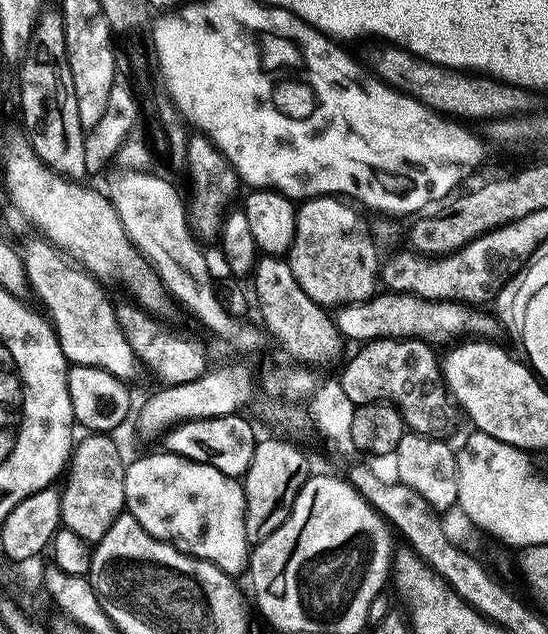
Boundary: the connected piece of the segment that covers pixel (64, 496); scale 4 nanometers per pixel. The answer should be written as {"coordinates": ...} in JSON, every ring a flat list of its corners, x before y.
{"coordinates":[[92,432,83,435,84,438,77,441,70,456,70,463,66,474,66,486,61,489,60,518,61,525,72,532,89,545,95,546,106,534,106,529,117,515,125,509,125,464,122,463,117,447,115,447,111,435,104,432]]}

